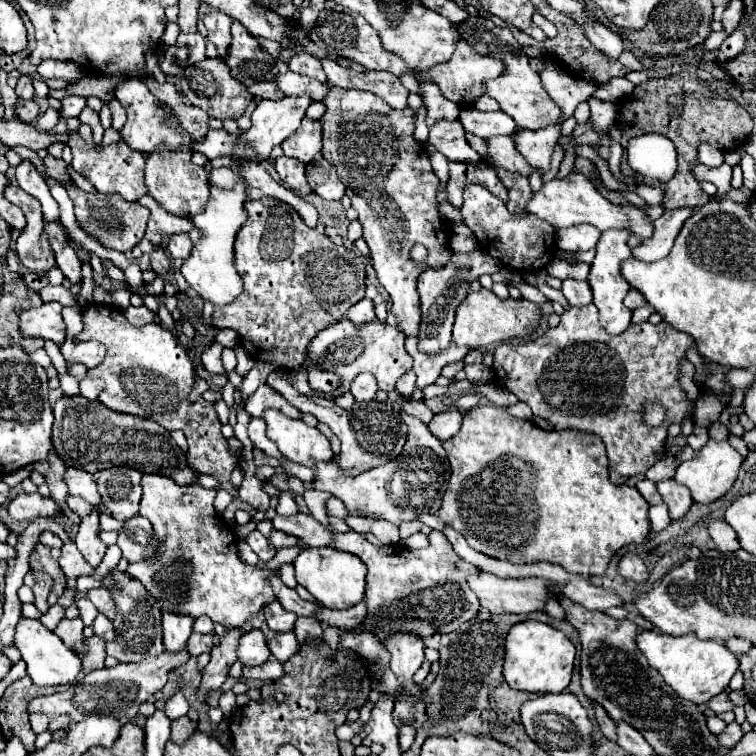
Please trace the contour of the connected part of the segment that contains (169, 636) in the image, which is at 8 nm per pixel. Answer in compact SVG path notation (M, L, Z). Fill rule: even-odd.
M162 614L164 626L164 648L170 652L178 652L186 648L188 638L192 634L194 620L184 614Z

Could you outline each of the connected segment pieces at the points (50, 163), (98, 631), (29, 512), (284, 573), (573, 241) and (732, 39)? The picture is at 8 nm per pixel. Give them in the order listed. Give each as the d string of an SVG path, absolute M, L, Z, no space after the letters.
M46 156L42 162L44 162L44 168L46 168L49 176L52 176L60 182L68 182L70 174L66 172L64 160L58 160L58 158L54 158L54 156Z
M98 614L98 618L94 620L94 634L104 638L104 640L112 640L114 638L114 628L112 628L112 622L104 616L104 614Z
M38 492L36 494L18 494L8 502L8 512L14 520L36 520L40 516L56 516L60 514L60 508L52 498L44 498Z
M284 564L284 566L280 566L280 580L286 584L286 586L290 586L290 588L296 588L296 578L294 578L294 566L292 564Z
M590 224L570 226L570 228L562 228L556 232L556 244L562 250L586 252L586 250L596 246L598 238L600 238L600 230L590 226Z
M740 28L734 30L732 36L728 36L720 46L720 60L734 60L744 52L744 34Z

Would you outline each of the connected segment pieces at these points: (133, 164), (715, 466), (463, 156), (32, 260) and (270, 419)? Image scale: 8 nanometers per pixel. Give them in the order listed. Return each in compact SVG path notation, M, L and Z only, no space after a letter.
M76 132L70 134L68 146L72 148L72 154L74 154L72 168L80 174L86 174L98 192L102 192L102 194L116 192L116 194L124 196L124 200L128 200L128 202L136 202L138 198L148 194L148 188L144 186L144 154L140 154L138 150L124 146L124 142L96 148L94 144L86 144L80 138L80 134L76 134Z
M708 440L696 454L692 460L682 462L676 468L676 476L674 480L682 486L686 486L692 492L692 500L696 504L710 504L718 498L722 498L732 484L736 482L738 470L742 464L742 456L728 444L728 442L716 442L716 440Z
M438 122L430 128L428 144L434 146L438 152L442 152L450 162L468 162L476 166L488 166L480 154L468 144L466 130L460 126L460 122Z
M10 184L4 188L4 198L12 204L20 206L28 224L16 240L16 252L20 262L34 274L46 274L52 266L56 266L54 250L48 242L48 232L44 226L44 214L40 202L20 190L18 184Z
M266 410L264 420L268 424L268 438L276 442L288 460L308 468L314 468L314 462L334 460L330 442L318 428L310 428L302 420L292 420L276 410Z

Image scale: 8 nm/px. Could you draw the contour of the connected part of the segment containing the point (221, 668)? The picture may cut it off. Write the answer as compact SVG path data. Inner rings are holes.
M226 630L226 636L222 636L220 644L214 646L214 650L210 652L212 658L210 658L208 666L202 670L202 684L198 690L198 696L202 700L206 698L208 690L220 688L224 684L224 680L228 678L230 666L238 660L236 646L238 646L240 636L242 636L242 630Z

